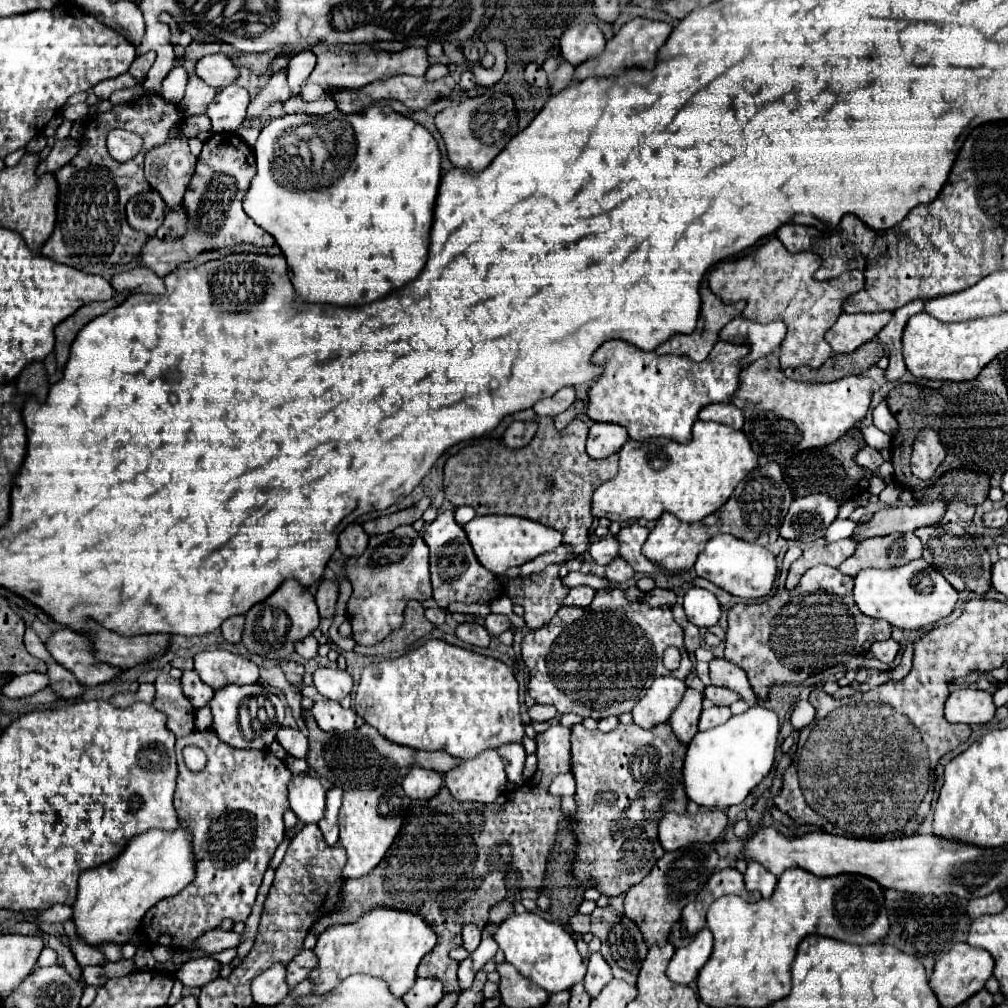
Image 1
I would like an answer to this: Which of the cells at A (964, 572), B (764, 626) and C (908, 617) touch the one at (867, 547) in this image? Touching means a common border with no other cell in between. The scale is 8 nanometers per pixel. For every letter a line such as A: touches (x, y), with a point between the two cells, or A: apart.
A: touches (921, 543)
B: touches (845, 573)
C: touches (888, 567)

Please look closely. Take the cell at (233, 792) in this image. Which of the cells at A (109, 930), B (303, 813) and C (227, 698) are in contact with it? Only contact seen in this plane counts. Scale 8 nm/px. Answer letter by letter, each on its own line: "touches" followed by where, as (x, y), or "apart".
A: touches (193, 867)
B: touches (287, 792)
C: touches (235, 748)

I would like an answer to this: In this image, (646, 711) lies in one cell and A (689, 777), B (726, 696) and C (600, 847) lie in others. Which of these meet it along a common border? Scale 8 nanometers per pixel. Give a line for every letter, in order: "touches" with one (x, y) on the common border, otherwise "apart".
A: apart
B: apart
C: touches (648, 729)

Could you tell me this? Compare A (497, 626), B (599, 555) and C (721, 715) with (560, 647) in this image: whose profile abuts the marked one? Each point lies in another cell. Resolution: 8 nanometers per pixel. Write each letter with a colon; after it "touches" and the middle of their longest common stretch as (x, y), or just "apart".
A: apart
B: apart
C: apart

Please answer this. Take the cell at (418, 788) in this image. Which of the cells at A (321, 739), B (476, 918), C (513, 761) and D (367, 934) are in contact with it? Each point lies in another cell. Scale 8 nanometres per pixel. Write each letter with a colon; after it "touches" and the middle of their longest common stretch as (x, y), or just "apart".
A: touches (407, 774)
B: touches (427, 799)
C: apart
D: apart

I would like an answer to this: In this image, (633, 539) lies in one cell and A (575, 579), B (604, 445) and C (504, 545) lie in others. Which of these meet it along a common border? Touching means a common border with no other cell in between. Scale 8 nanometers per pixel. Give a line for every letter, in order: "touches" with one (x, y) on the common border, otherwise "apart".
A: apart
B: apart
C: apart

